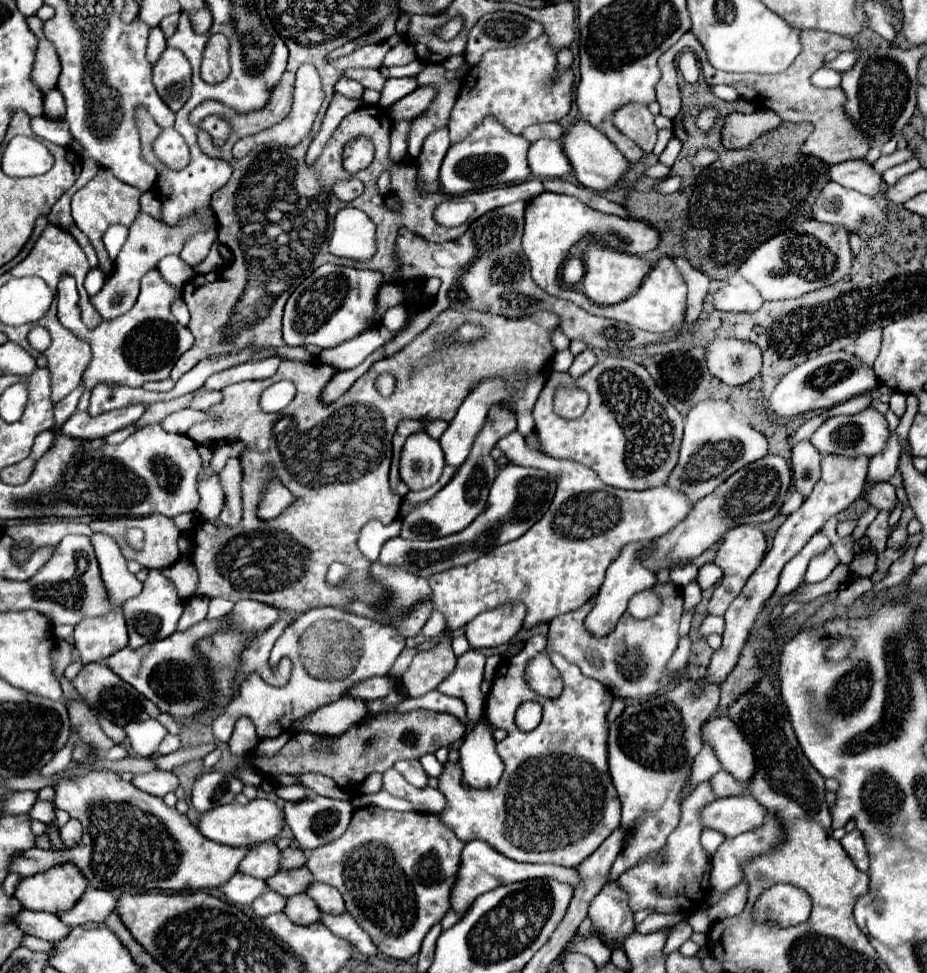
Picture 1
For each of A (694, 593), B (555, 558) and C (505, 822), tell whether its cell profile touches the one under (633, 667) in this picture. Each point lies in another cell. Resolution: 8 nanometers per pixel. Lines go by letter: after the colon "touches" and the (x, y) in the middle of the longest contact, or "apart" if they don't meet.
A: touches (683, 603)
B: touches (571, 611)
C: touches (582, 672)

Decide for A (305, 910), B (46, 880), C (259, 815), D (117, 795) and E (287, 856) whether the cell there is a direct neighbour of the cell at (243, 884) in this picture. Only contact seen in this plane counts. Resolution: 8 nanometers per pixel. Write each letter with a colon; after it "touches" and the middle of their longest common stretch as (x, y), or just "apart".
A: apart
B: apart
C: apart
D: touches (228, 880)
E: apart

